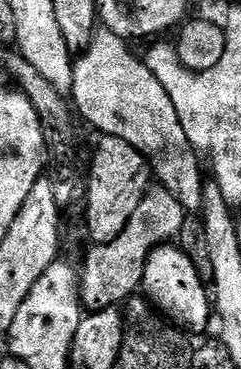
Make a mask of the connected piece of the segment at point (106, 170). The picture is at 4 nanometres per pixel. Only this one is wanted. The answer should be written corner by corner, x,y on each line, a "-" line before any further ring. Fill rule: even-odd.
114,134
98,139
97,147
93,150
93,167
89,174
87,170
87,189
83,194
83,202
85,198
85,226
89,229
90,243
102,246
115,240
115,236
127,228
127,220
131,220
135,208
139,208
139,200
143,200
143,196
151,189
151,167
135,147
127,144
127,140
116,138

